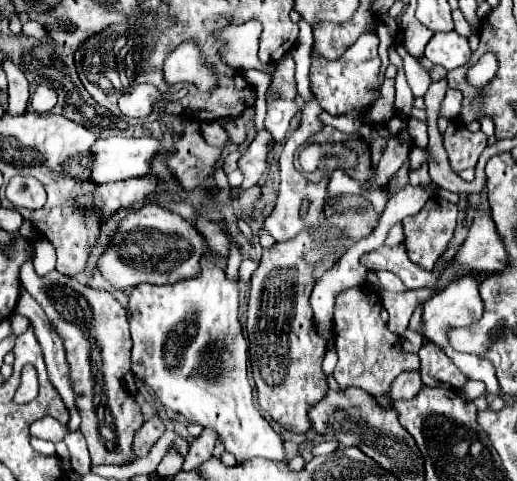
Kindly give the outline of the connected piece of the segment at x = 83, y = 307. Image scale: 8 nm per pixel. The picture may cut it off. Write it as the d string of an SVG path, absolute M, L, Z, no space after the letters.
M25 261L21 267L21 283L26 291L43 307L47 313L51 327L59 333L63 339L65 351L67 351L67 361L71 365L71 381L73 381L73 391L77 399L77 409L81 413L81 433L89 445L91 453L91 465L125 465L131 461L131 443L133 435L137 429L143 425L143 415L141 407L137 401L133 401L133 395L129 395L123 385L121 377L131 369L131 337L129 337L129 321L127 321L127 311L121 307L121 303L105 289L93 289L87 285L81 285L73 277L61 275L59 271L51 271L43 277L39 277L33 269L31 261Z

